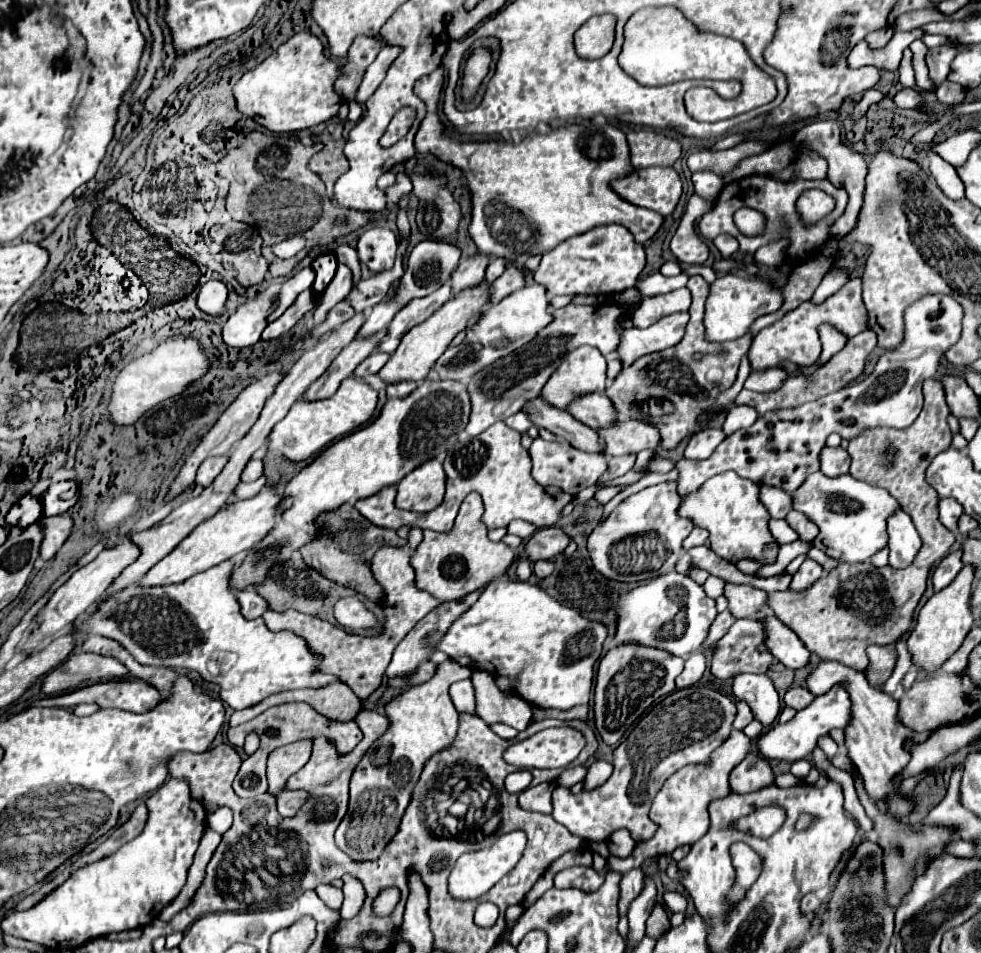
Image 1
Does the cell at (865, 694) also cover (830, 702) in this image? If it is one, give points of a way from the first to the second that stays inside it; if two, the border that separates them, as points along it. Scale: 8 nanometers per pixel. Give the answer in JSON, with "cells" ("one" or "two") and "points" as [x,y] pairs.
{"cells":"two","points":[[815,696],[824,695],[833,688],[833,685],[839,683],[847,685],[849,695],[851,696],[852,719],[849,721],[849,726],[844,730]]}

